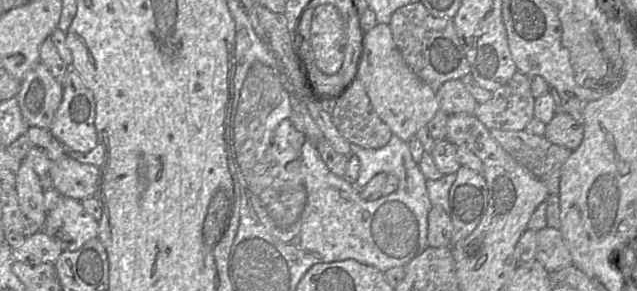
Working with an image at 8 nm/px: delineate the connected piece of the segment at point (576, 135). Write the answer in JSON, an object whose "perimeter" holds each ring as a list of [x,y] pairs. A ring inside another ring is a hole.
{"perimeter":[[[568,113],[555,114],[546,124],[544,132],[548,141],[570,150],[574,150],[580,145],[583,134],[583,123]]]}

